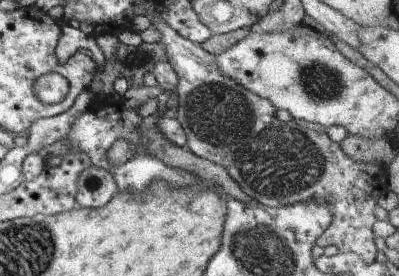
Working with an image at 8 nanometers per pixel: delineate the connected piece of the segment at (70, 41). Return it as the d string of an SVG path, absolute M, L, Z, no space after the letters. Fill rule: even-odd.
M64 25L61 27L62 33L56 45L56 58L62 63L65 63L71 56L79 50L90 50L90 55L95 60L97 70L104 70L107 61L104 53L98 47L96 39L89 37L81 29L76 29L71 25Z

